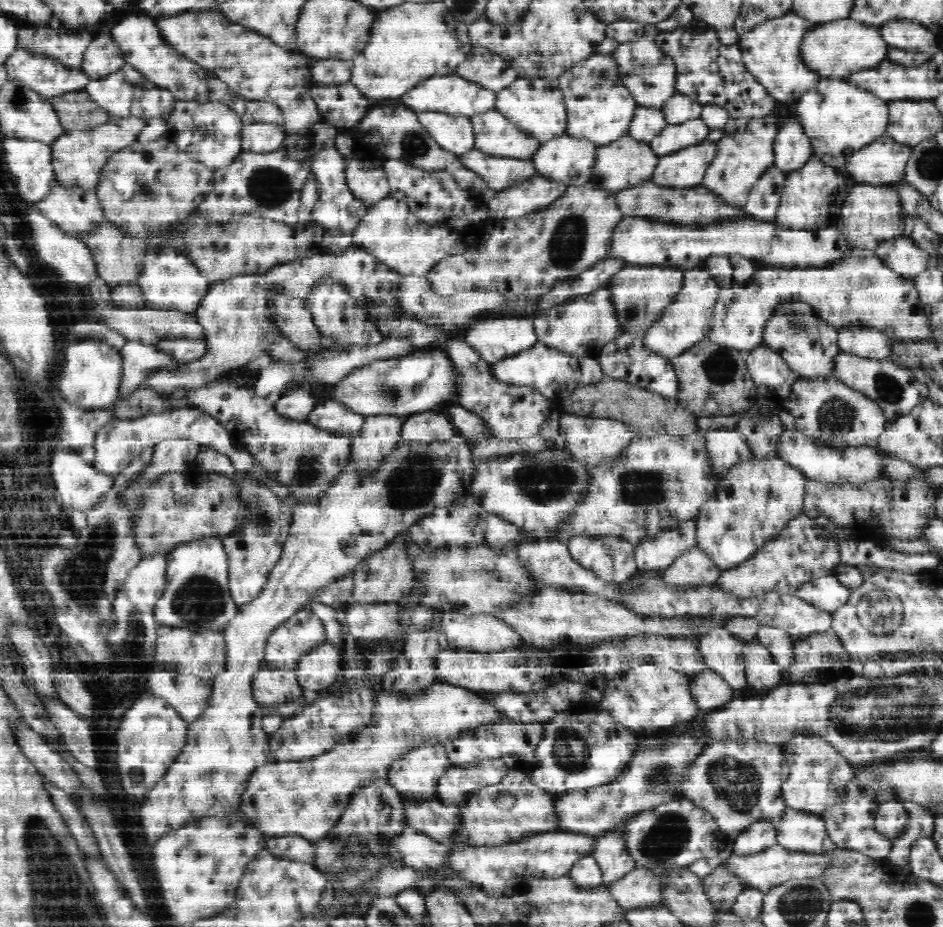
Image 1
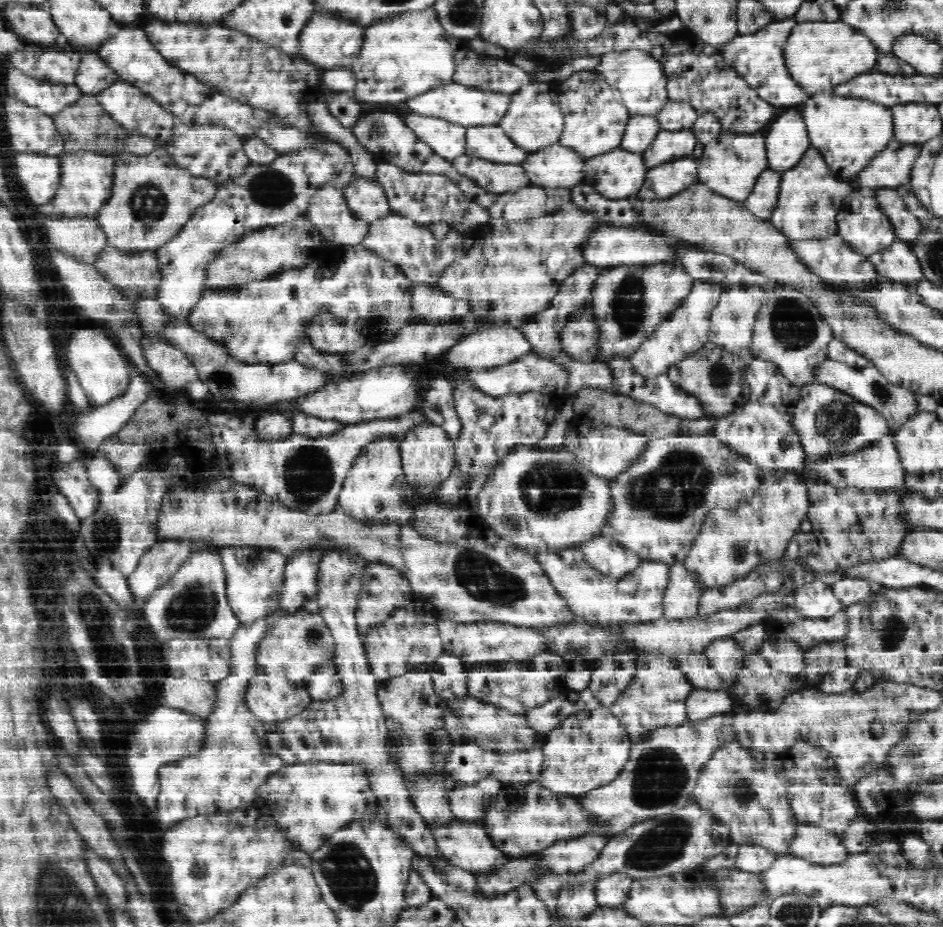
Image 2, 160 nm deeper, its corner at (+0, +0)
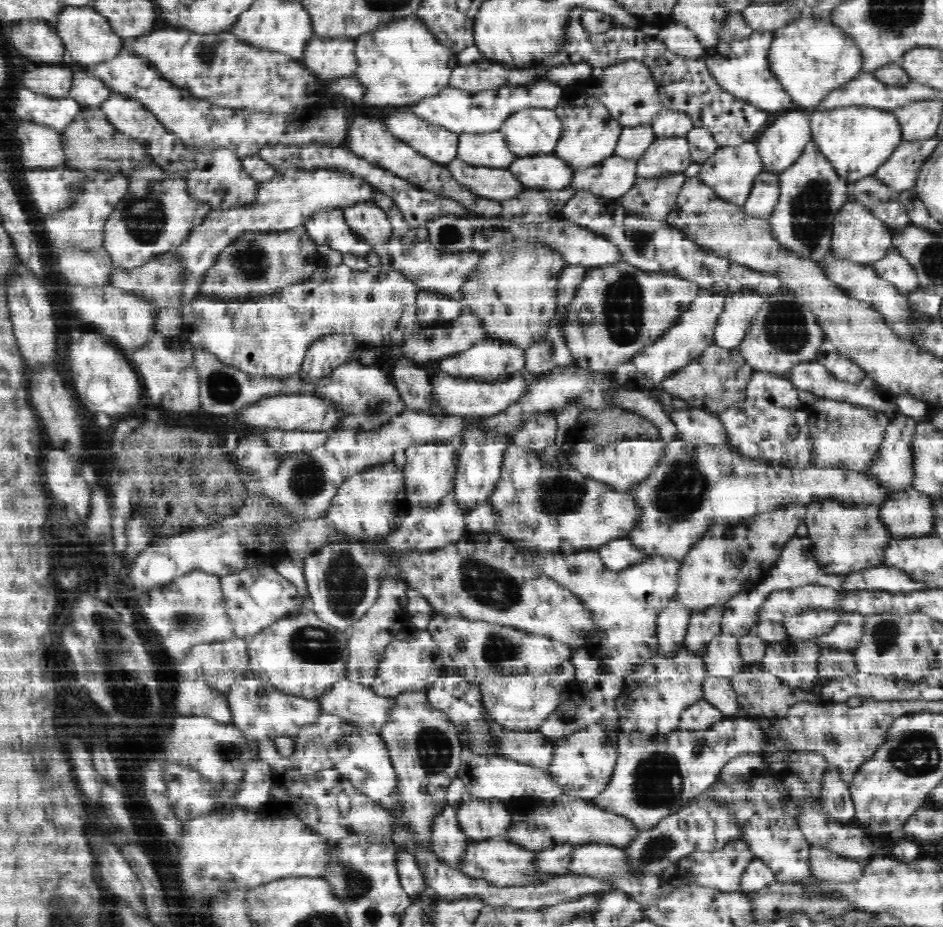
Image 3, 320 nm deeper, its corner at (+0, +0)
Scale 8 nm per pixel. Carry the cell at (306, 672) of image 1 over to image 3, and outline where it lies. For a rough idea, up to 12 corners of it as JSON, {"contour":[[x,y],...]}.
{"contour":[[334,682],[317,700],[324,712],[382,730],[391,697]]}

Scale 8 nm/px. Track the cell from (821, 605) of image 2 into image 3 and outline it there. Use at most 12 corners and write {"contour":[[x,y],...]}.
{"contour":[[808,610],[784,618],[792,638],[822,634],[838,622],[834,610]]}

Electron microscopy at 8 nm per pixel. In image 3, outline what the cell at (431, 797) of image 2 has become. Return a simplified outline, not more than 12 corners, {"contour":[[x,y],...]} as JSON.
{"contour":[[447,806],[433,825],[432,850],[460,870],[468,839],[457,808]]}

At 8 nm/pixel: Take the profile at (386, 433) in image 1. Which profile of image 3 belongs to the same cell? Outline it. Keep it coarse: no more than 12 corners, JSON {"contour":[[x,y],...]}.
{"contour":[[393,460],[351,475],[324,514],[354,537],[401,524],[404,473]]}

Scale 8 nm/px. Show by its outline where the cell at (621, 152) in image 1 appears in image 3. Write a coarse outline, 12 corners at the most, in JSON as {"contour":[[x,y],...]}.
{"contour":[[611,155],[574,172],[571,186],[596,196],[624,196],[637,161]]}

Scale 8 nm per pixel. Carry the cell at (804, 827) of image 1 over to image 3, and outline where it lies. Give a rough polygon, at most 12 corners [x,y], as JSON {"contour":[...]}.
{"contour":[[810,847],[810,869],[820,880],[852,882],[861,864]]}

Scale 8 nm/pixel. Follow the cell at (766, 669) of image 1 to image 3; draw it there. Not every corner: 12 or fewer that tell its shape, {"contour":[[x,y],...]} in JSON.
{"contour":[[760,664],[731,678],[744,715],[770,720],[820,702]]}

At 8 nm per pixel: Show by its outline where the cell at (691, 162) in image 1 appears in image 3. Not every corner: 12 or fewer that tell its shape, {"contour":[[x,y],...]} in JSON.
{"contour":[[684,171],[637,178],[624,198],[626,214],[666,221],[680,201]]}

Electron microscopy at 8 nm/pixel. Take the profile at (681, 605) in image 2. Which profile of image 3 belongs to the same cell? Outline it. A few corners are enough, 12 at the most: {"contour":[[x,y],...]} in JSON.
{"contour":[[678,594],[657,618],[660,653],[681,650],[691,612]]}

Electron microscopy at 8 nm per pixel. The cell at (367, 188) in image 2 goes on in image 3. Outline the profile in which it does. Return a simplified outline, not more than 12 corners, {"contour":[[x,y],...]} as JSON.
{"contour":[[374,202],[344,211],[347,224],[371,247],[394,233]]}

